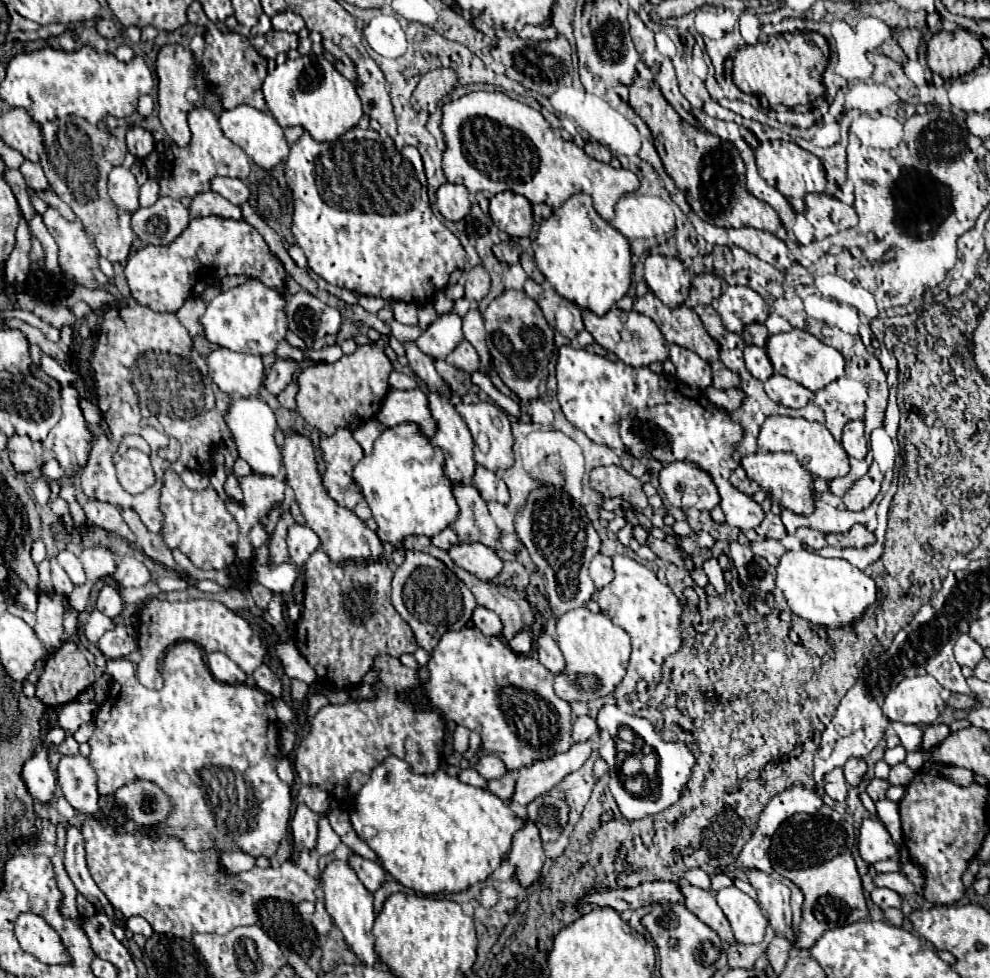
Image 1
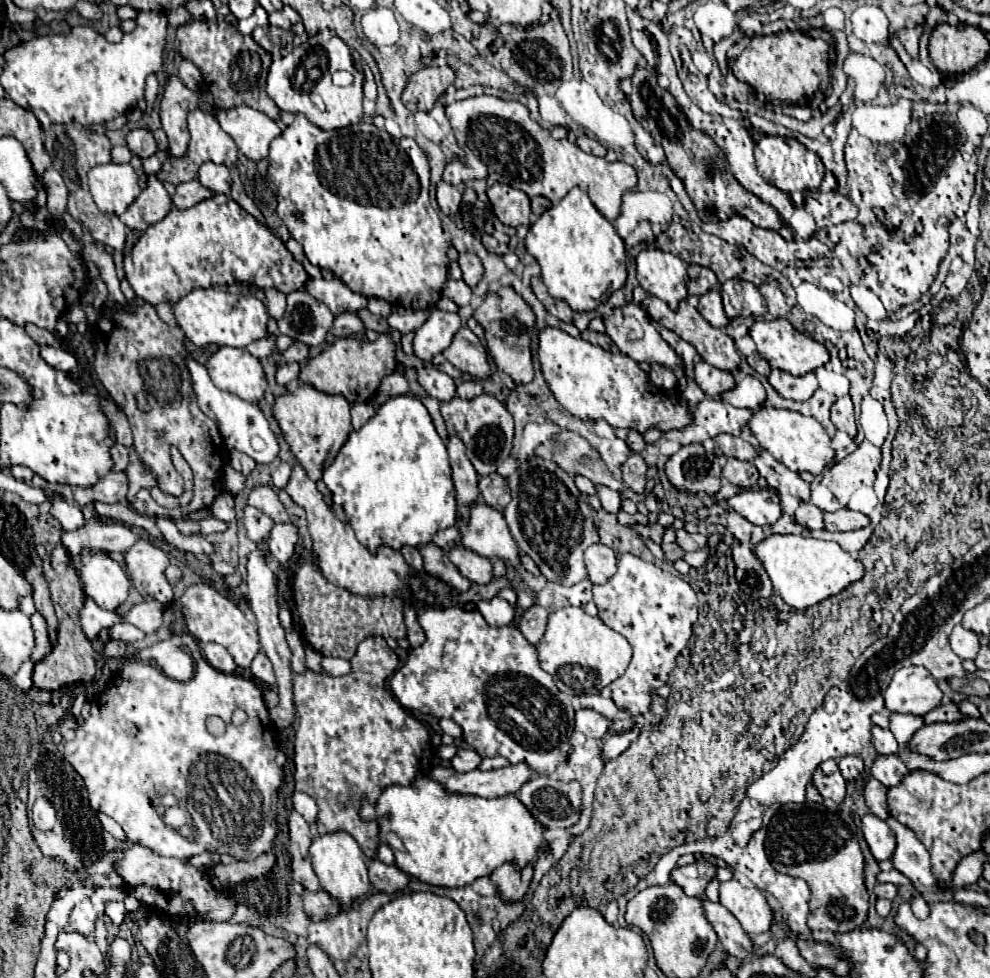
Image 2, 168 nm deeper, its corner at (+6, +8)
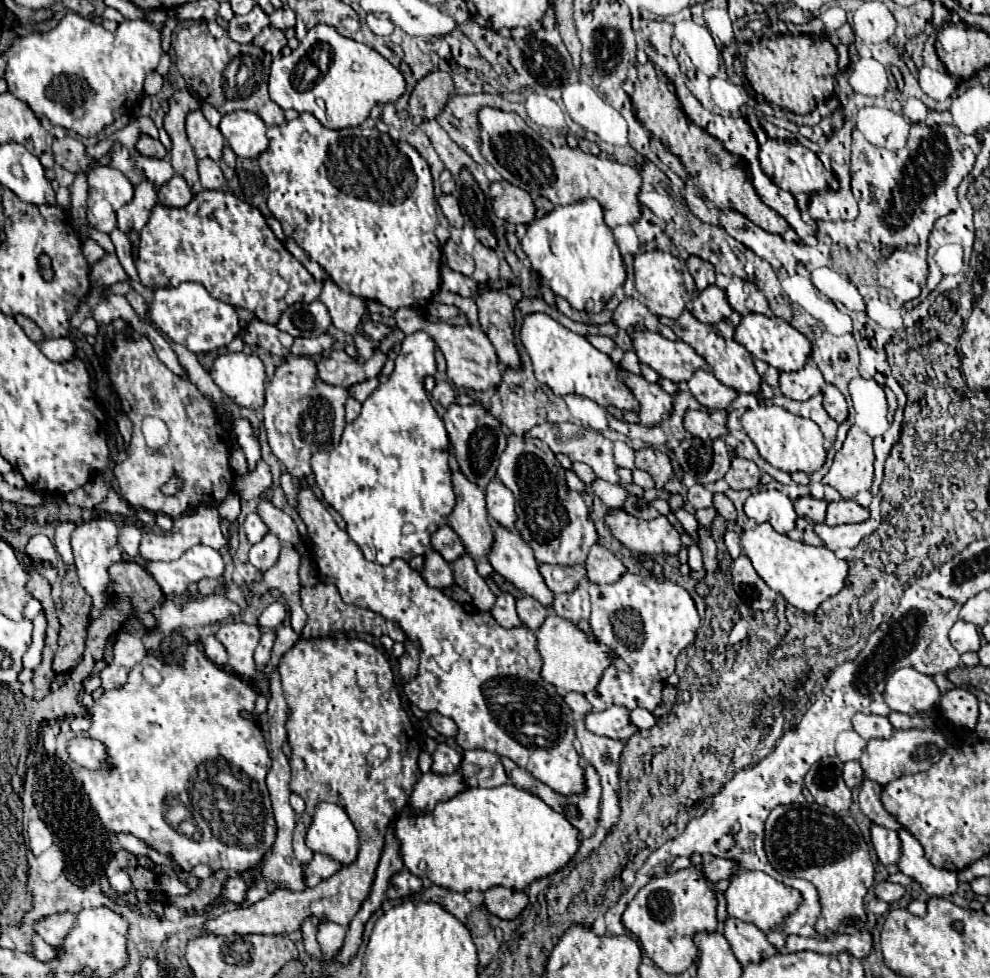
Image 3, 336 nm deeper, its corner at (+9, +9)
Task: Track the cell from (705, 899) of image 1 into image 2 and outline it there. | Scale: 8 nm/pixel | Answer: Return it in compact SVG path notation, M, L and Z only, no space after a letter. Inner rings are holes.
M703 899L703 909L705 909L705 915L711 921L725 953L729 953L737 959L747 959L755 951L751 937L743 931L741 923L735 919L735 915L731 915L721 903L711 903L711 901Z

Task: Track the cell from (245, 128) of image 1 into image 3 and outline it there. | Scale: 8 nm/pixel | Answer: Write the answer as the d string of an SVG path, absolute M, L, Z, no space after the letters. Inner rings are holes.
M248 110L228 112L222 116L220 132L240 158L258 158L268 148L268 126L260 116Z

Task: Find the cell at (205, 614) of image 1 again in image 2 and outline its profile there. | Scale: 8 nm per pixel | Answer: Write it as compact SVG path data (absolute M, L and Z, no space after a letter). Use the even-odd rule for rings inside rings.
M195 585L195 587L187 587L187 591L181 595L179 601L175 601L179 605L185 607L185 619L187 619L187 627L189 633L201 641L213 641L223 645L231 657L235 659L235 663L243 669L249 669L253 657L257 655L257 651L261 649L259 645L259 633L255 627L255 621L251 617L247 617L235 601L223 597L221 593L217 593L213 587L209 585Z

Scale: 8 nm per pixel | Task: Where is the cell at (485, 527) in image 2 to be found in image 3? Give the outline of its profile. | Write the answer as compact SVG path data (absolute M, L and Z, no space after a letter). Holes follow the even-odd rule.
M494 524L494 542L486 558L492 568L510 580L518 590L536 598L540 604L550 606L552 592L546 588L538 572L532 548L514 530L510 532L508 528Z

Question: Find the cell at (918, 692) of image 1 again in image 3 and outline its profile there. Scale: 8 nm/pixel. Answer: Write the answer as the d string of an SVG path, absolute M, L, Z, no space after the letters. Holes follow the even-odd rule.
M900 668L886 680L884 698L890 710L916 714L934 708L940 702L940 690L930 676L912 668Z

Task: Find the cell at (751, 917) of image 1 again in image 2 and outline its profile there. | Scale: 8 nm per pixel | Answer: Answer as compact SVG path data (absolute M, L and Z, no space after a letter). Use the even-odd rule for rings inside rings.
M737 879L721 883L721 905L727 907L749 935L771 929L773 909L759 887L745 887Z

